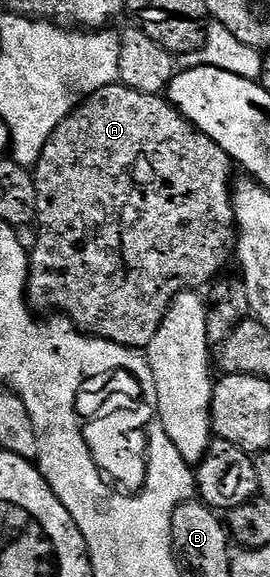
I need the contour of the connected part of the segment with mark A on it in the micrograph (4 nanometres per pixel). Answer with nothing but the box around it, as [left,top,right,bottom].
[26,82,238,349]

